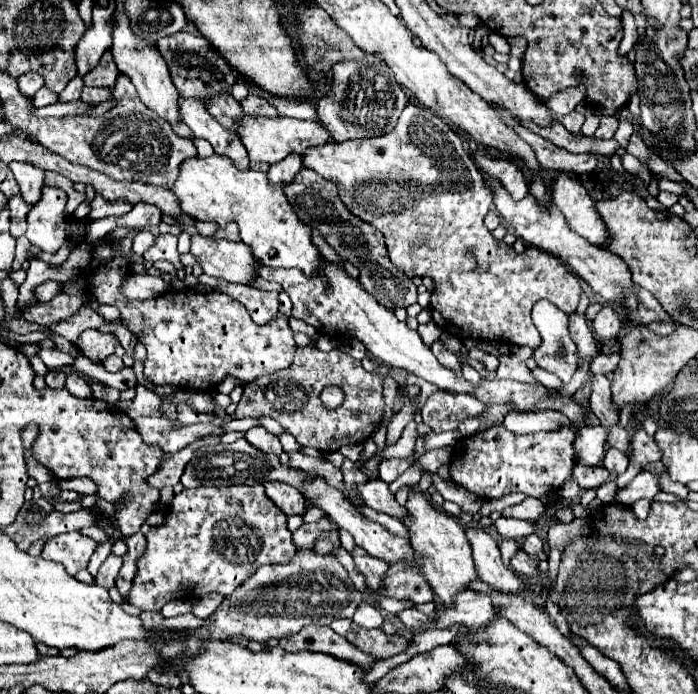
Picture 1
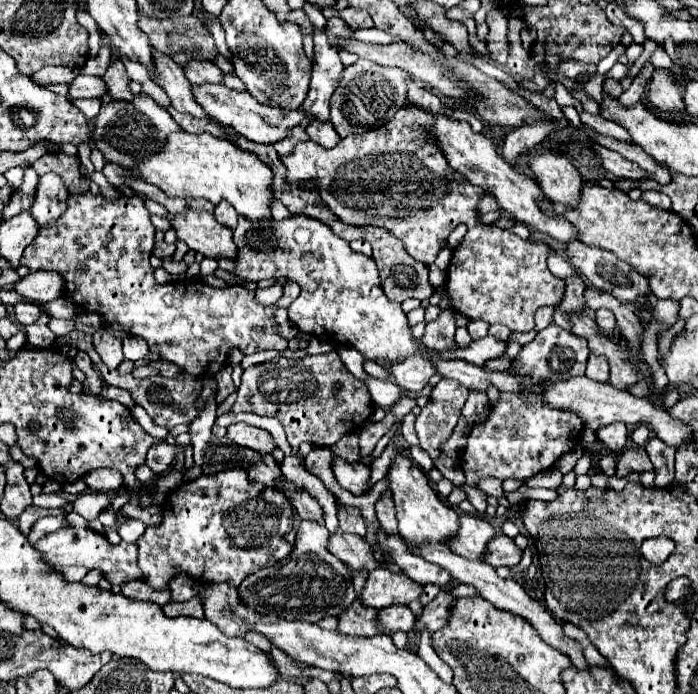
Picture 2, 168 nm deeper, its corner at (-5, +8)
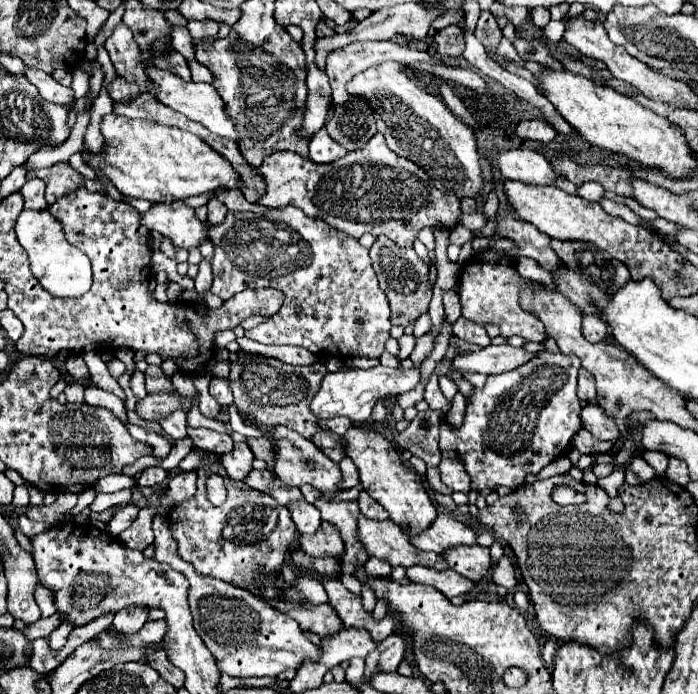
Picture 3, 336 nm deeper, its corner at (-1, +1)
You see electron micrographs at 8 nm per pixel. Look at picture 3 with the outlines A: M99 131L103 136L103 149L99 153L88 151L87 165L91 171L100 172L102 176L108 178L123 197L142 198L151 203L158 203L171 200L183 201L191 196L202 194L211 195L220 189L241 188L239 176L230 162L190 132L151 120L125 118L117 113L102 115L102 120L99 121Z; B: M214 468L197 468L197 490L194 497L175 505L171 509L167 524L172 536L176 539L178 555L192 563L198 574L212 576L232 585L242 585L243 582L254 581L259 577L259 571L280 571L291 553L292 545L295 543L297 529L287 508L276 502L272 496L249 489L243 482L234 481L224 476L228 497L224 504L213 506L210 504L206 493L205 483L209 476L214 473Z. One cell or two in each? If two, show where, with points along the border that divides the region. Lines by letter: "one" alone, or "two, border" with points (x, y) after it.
A: one
B: one

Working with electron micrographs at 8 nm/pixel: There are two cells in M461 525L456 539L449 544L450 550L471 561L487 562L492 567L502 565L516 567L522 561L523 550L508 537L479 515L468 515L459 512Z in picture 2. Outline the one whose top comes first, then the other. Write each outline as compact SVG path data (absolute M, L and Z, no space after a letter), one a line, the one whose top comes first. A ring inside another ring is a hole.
M459 512L459 518L461 525L456 539L449 544L450 550L471 561L485 562L485 558L489 554L490 541L494 540L496 535L494 527L485 517L479 515Z
M498 527L494 540L490 541L489 554L486 556L485 562L494 568L502 565L510 568L516 567L522 561L522 553L523 550L514 543L514 538L508 537Z

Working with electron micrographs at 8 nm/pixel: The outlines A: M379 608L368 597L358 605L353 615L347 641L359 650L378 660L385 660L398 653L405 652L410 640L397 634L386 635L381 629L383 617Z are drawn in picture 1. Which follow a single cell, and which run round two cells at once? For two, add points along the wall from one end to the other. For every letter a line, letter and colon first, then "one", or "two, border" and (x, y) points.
A: two, border (353, 622), (360, 626), (380, 628)

